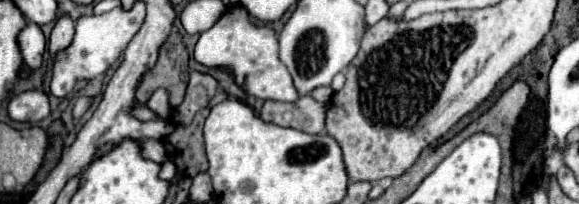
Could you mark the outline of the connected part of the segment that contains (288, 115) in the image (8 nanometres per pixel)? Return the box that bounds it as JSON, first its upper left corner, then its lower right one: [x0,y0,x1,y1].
[260,96,326,134]

